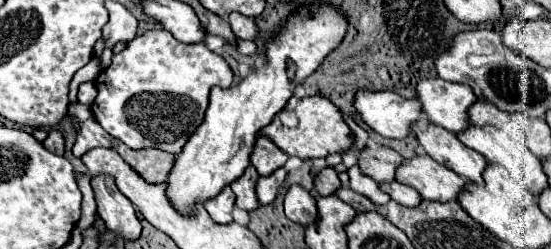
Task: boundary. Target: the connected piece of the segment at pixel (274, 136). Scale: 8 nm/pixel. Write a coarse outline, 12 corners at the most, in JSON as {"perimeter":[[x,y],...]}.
{"perimeter":[[325,97],[293,99],[295,129],[261,135],[299,159],[345,153],[355,135]]}

